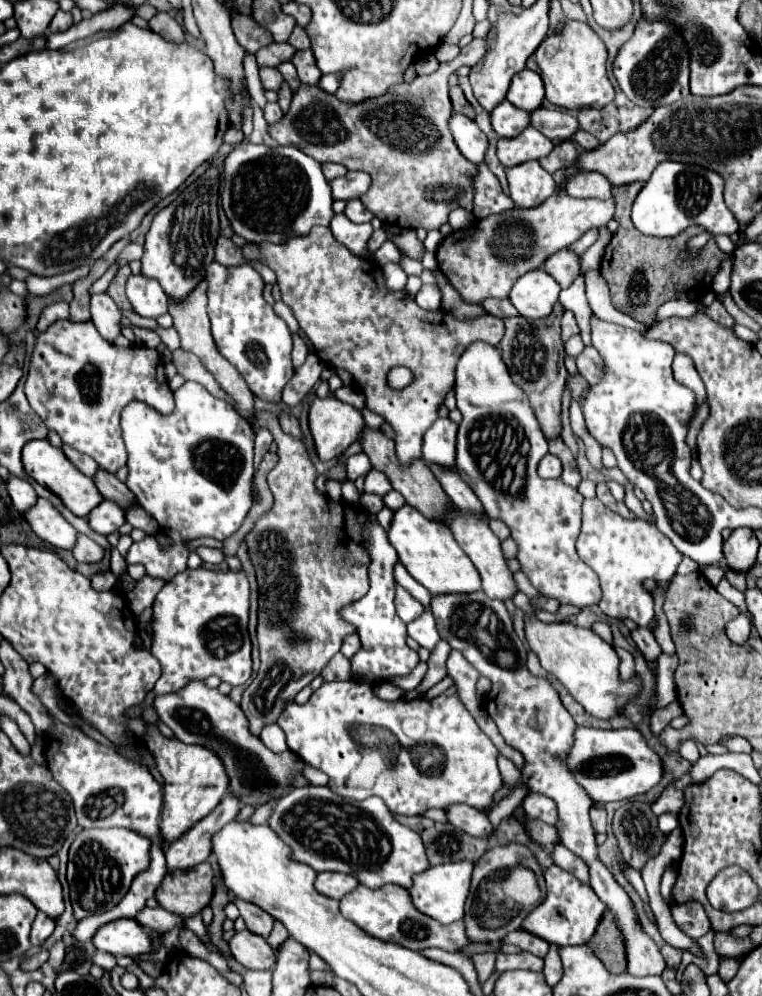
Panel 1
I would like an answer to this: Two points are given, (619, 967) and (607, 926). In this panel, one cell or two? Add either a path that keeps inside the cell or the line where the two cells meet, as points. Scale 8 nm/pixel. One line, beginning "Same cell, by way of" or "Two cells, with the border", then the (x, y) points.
Same cell, by way of (612, 947)

